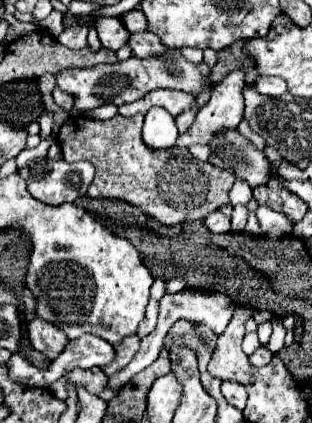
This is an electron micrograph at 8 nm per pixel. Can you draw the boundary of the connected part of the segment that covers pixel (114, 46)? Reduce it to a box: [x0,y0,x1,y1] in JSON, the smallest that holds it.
[95,17,131,51]

